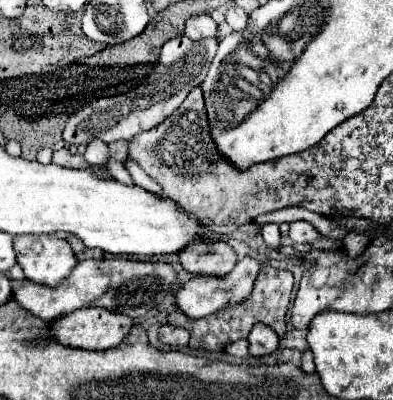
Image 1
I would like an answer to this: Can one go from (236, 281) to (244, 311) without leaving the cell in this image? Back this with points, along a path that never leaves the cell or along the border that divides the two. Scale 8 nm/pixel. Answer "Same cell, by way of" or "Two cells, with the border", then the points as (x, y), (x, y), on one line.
Two cells, with the border (177, 309), (181, 310), (186, 317), (197, 319), (210, 316), (227, 306), (242, 302), (253, 291), (255, 280), (261, 273), (263, 261)

